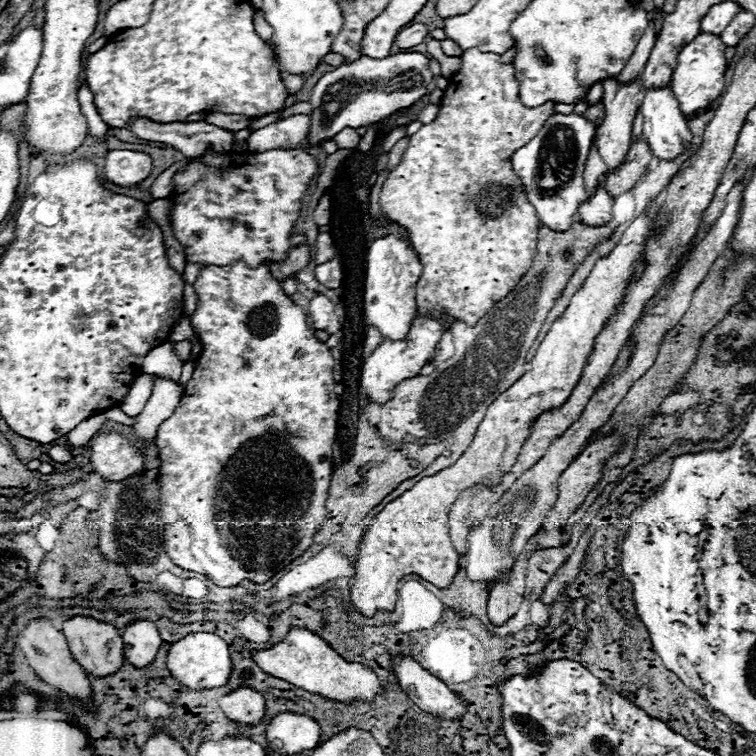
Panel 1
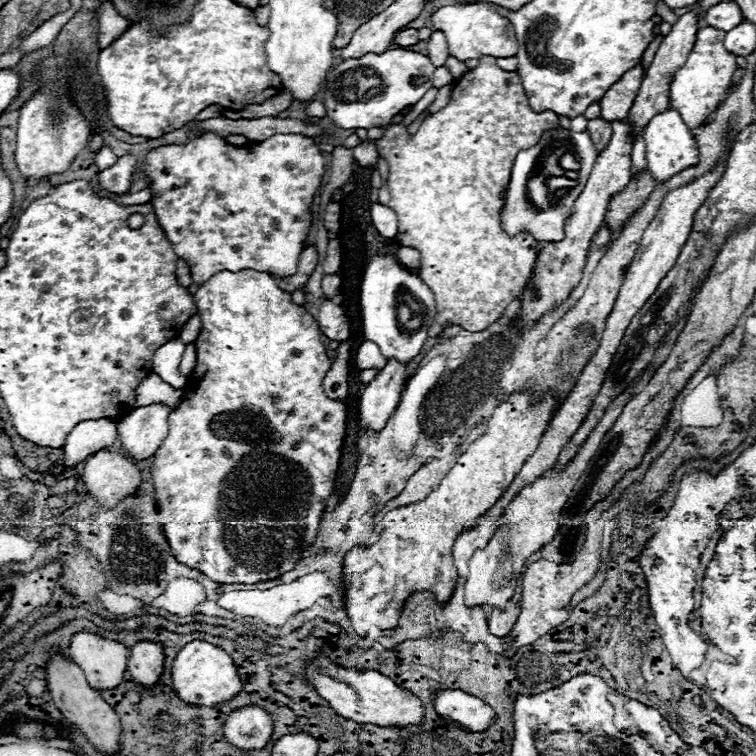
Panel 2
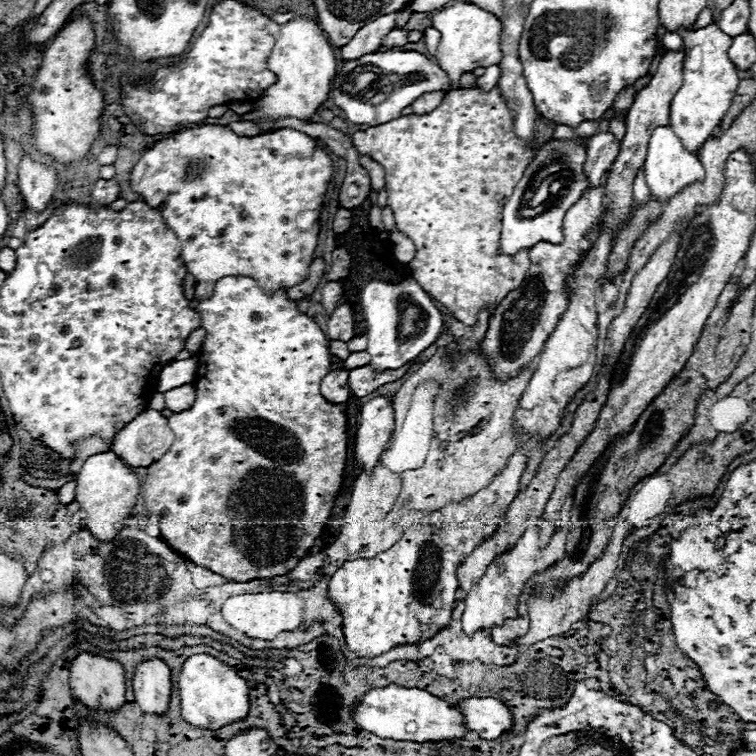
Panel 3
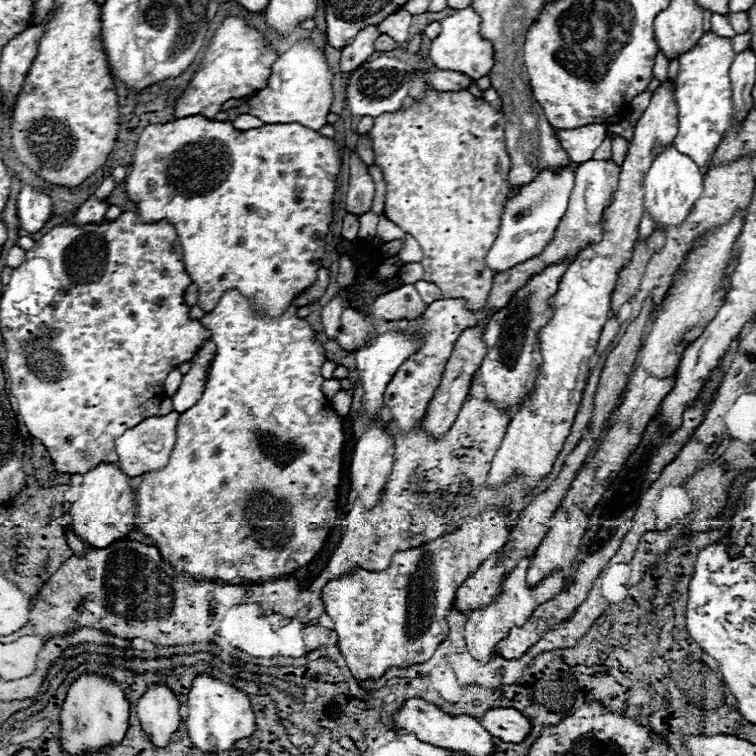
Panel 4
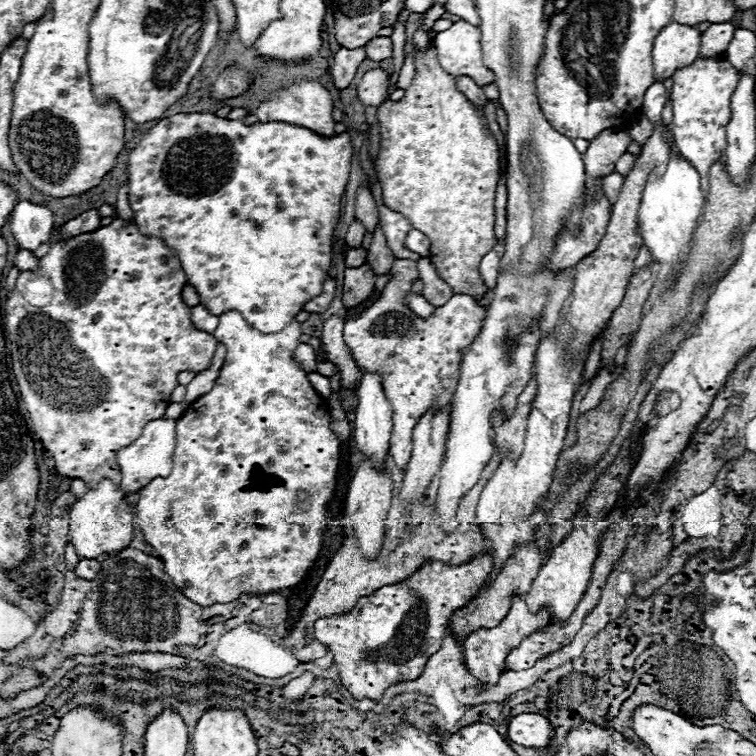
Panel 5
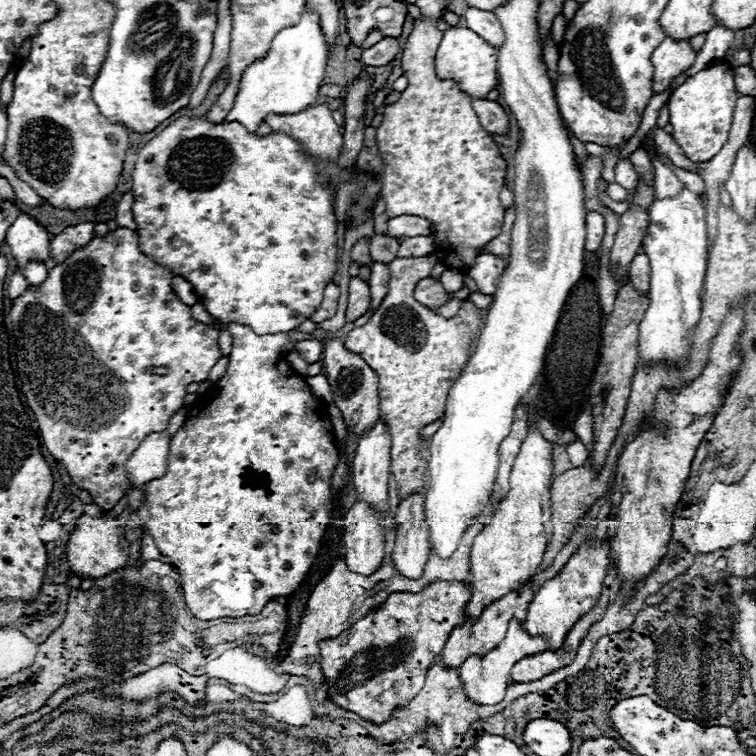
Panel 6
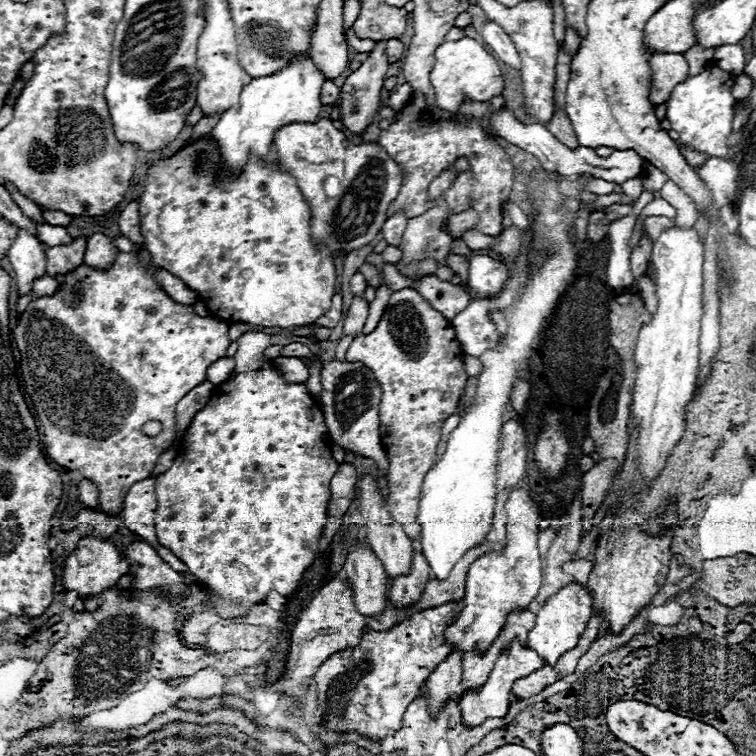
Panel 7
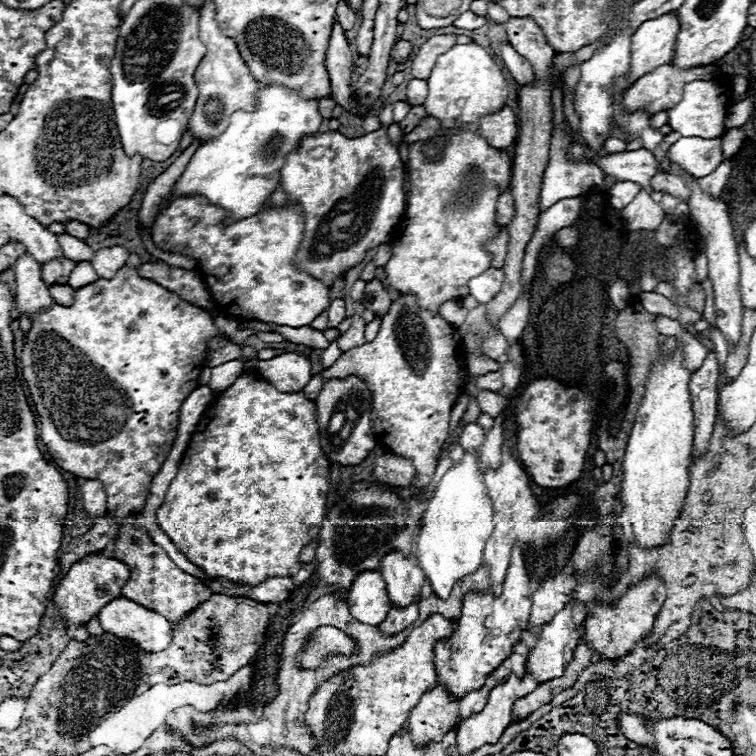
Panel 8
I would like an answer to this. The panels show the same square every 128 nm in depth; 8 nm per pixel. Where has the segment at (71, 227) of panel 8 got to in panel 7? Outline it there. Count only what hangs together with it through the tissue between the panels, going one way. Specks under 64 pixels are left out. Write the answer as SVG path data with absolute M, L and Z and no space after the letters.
M54 210L54 212L42 212L42 216L48 220L48 224L52 224L52 226L62 226L62 228L70 226L70 222L72 222L72 218L70 218L68 214L58 212L58 210Z

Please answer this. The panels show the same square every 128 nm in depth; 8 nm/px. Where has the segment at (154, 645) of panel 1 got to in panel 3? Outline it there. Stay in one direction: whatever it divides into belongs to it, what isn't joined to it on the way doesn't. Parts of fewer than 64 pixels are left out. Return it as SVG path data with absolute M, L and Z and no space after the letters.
M146 660L138 664L132 686L142 712L164 714L168 710L172 696L172 676L170 668L162 660Z

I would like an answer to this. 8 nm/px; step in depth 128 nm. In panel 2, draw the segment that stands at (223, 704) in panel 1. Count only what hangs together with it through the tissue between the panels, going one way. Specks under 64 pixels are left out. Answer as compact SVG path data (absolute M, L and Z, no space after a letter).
M258 706L234 710L226 718L224 738L240 750L262 750L272 738L272 720Z

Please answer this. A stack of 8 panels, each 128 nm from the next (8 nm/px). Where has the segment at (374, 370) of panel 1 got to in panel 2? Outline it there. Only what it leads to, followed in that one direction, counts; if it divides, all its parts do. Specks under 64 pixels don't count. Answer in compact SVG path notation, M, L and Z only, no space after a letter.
M388 360L380 376L360 392L360 424L368 432L380 432L396 410L404 384L406 364Z

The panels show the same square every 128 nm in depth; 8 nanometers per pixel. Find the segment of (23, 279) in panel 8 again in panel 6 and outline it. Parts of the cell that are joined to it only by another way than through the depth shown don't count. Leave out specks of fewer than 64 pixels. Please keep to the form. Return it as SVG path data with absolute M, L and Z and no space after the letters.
M20 214L14 224L8 228L6 244L10 246L10 252L18 264L18 270L24 272L26 264L30 260L46 262L50 254L50 236L48 232L38 226L32 218L26 214Z

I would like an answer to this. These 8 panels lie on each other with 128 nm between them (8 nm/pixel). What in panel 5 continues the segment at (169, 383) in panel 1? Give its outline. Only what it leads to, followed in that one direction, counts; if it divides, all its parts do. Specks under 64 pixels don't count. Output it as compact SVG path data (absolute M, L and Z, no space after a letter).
M152 420L150 424L146 424L146 428L142 430L142 434L138 436L138 440L134 440L134 444L122 448L122 452L118 452L118 464L122 468L122 492L124 494L136 494L140 492L150 480L158 478L158 476L168 476L172 470L172 452L174 452L174 424L176 420Z

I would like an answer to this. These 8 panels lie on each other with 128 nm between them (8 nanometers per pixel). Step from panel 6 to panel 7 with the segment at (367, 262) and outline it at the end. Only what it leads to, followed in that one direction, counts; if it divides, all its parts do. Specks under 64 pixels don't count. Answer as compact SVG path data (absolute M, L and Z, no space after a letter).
M362 264L360 266L360 274L366 278L366 282L376 290L378 288L378 284L382 282L382 276L380 276L380 272L372 266L372 264Z

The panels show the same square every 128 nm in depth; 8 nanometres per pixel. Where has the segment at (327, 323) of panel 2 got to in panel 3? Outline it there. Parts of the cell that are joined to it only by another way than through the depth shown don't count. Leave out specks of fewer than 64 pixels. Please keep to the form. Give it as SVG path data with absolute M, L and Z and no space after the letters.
M340 304L328 318L328 338L342 342L354 338L354 314L348 304Z

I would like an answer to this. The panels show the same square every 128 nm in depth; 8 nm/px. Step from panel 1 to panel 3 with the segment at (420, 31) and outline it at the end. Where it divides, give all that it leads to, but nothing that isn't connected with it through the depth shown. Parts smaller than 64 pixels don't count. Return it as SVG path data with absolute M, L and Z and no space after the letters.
M392 30L392 32L388 32L386 36L384 36L384 40L382 40L382 46L386 46L386 48L398 48L398 46L404 46L408 40L406 40L406 32L402 32L402 30Z

